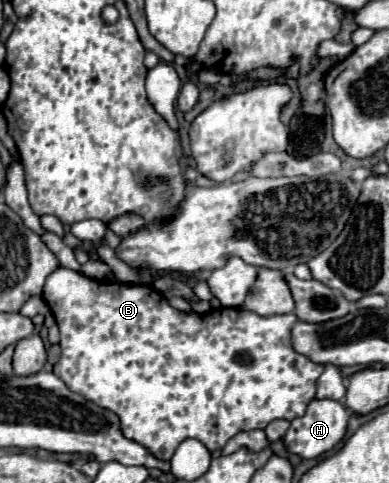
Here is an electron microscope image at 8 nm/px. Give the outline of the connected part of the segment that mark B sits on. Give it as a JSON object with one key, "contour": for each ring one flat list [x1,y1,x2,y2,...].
{"contour":[[56,268,44,284,44,292,42,292,44,302,48,304,50,312,56,318,58,330,60,330,60,348,62,348,62,356,58,360,58,368,54,364,54,372,58,372,58,376,64,380,64,384,72,390,82,394,86,400,114,412,120,418,120,426,126,438,136,440,138,444,142,444,144,448,148,448,148,452,152,456,156,456,158,460,170,460,170,456,174,454,174,450,178,448,178,444,186,438,196,438,200,440,210,452,214,450,222,450,226,446,226,442,242,430,254,430,254,428,266,428,272,420,276,418,286,418,292,420,296,416,302,416,306,412,308,402,314,398,316,394,316,380,322,374,324,366,322,364,314,364,312,360,308,360,306,356,298,354,292,350,290,344,290,330,296,324,296,316,294,314,282,314,282,316,258,316,256,312,244,310,244,308,222,308,222,310,212,310,208,314,198,314,198,312,190,312,190,314,182,314,176,308,172,308,168,304,168,300,156,292,150,286,134,286,134,284,120,284,120,282,110,282,110,280,94,280,84,276,82,272,74,272,68,268]]}

